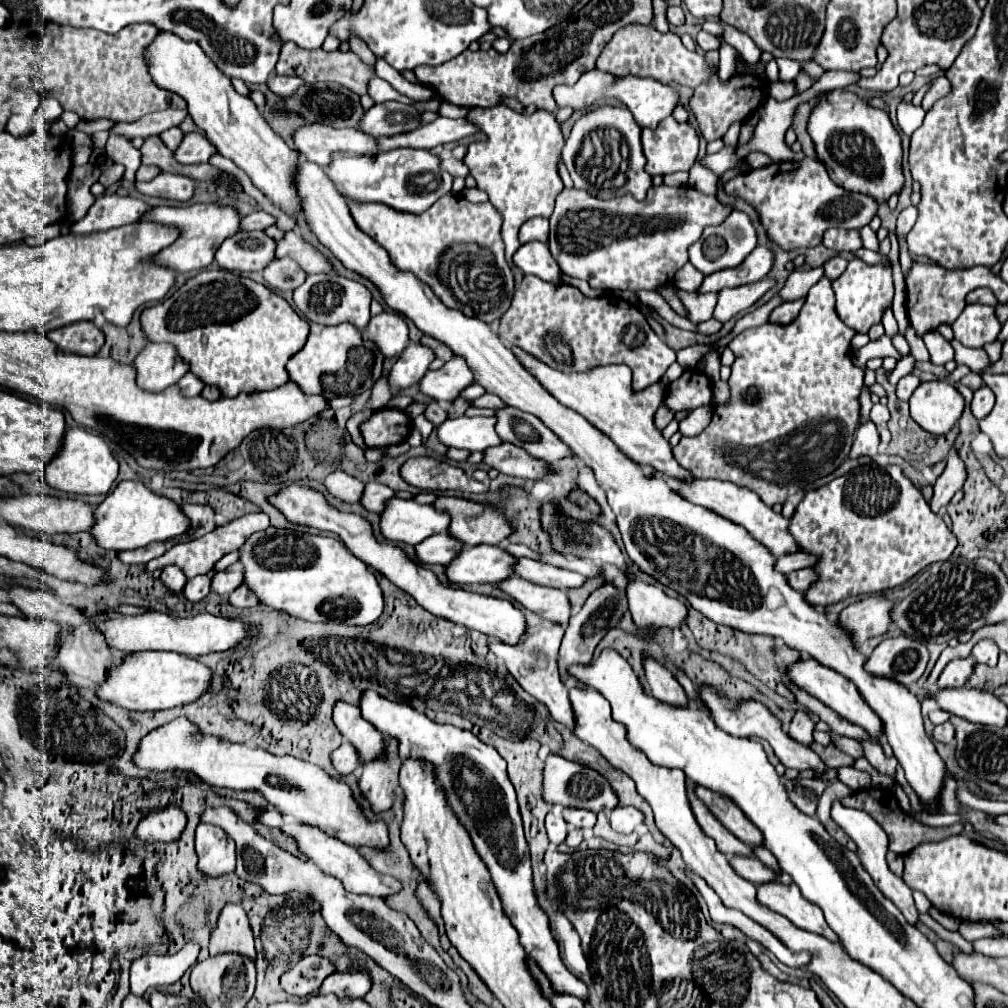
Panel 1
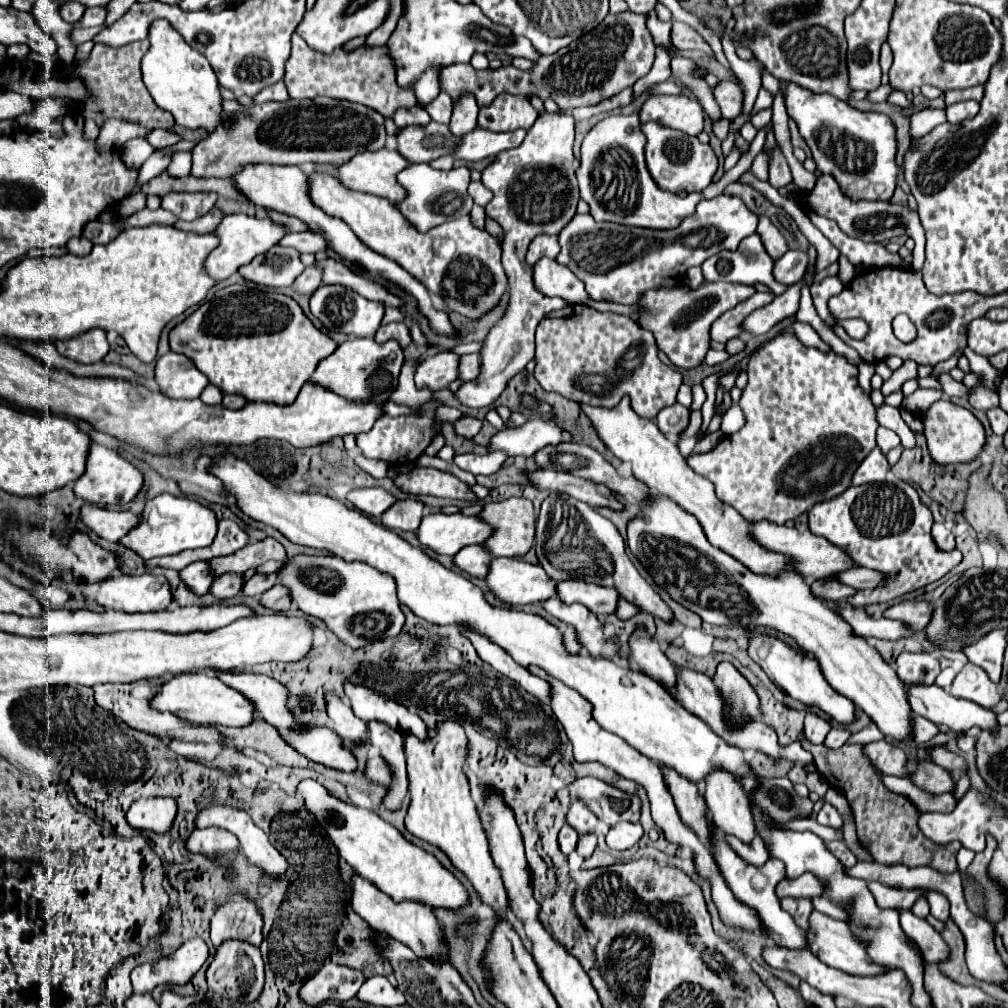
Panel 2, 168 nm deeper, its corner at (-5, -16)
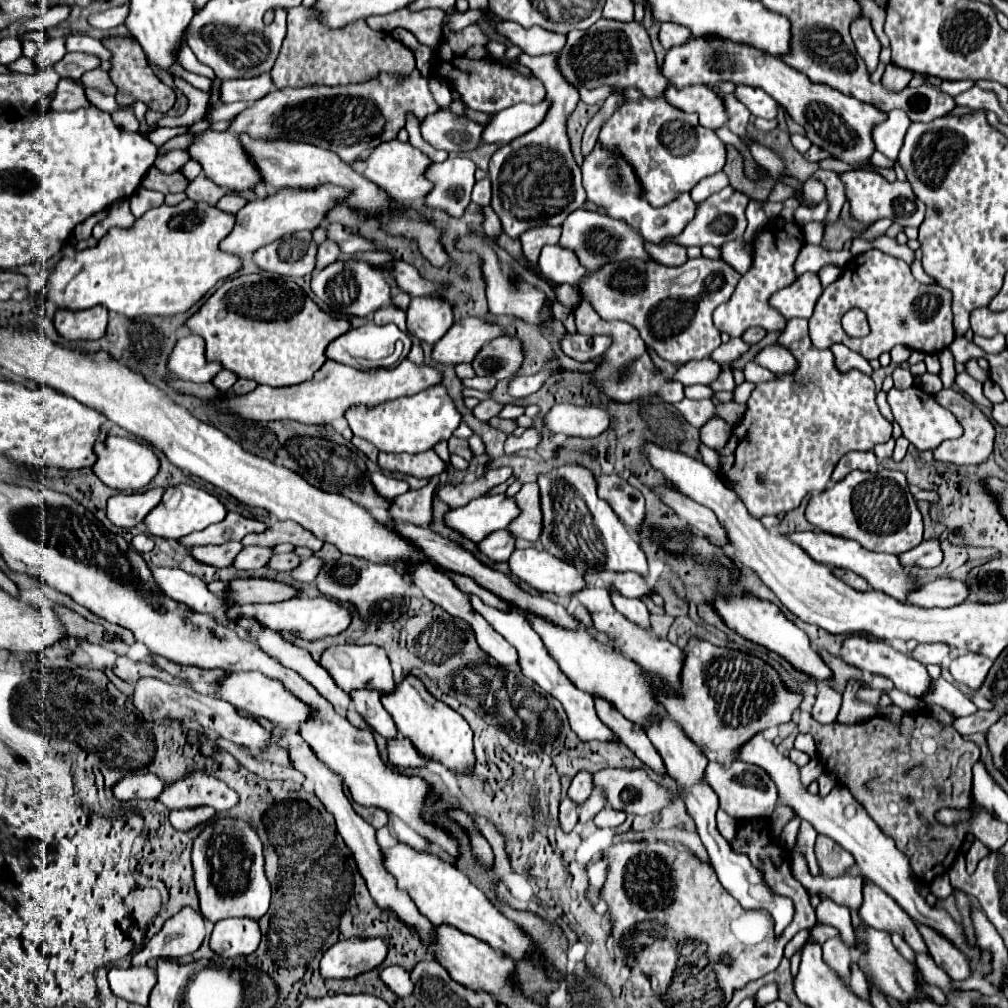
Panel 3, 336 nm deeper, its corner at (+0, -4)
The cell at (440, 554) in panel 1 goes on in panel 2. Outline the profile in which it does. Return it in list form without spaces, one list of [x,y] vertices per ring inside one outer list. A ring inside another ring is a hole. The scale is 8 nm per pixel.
[[[468,546],[462,548],[458,554],[454,554],[454,566],[474,578],[486,576],[490,560],[492,556],[484,550],[484,546]]]

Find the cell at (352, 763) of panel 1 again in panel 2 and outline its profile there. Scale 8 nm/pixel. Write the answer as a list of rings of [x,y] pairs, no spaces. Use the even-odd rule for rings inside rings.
[[[376,748],[368,750],[368,762],[364,768],[364,776],[372,782],[372,784],[380,784],[380,786],[388,786],[392,782],[392,774],[388,764],[380,758]]]

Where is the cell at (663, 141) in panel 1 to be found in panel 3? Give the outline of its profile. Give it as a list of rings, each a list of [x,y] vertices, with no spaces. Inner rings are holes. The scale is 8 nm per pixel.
[[[663,98],[625,100],[601,126],[597,142],[607,152],[627,160],[641,184],[643,198],[651,206],[663,206],[681,192],[691,192],[699,180],[721,172],[725,166],[725,144],[709,128],[697,122],[695,114],[679,112]]]

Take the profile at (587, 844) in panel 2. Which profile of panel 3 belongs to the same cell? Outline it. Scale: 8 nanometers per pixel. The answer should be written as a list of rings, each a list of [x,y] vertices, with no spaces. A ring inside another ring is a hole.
[[[593,792],[593,794],[589,796],[589,800],[581,804],[581,812],[579,812],[579,816],[581,816],[581,818],[585,816],[581,822],[591,820],[591,818],[593,818],[605,804],[607,804],[607,800],[603,800],[603,792]]]

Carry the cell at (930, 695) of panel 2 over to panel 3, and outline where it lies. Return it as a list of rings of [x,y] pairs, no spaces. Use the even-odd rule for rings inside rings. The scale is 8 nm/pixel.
[[[849,636],[843,640],[841,644],[843,648],[843,660],[851,666],[857,666],[859,670],[863,672],[869,672],[869,674],[881,674],[889,680],[895,682],[895,688],[899,688],[901,692],[907,692],[915,698],[921,698],[927,690],[929,690],[929,684],[931,684],[931,678],[927,674],[927,668],[923,664],[919,664],[915,658],[911,658],[909,654],[903,654],[899,650],[895,650],[893,646],[889,646],[887,642],[881,642],[881,640],[869,640],[867,636]]]

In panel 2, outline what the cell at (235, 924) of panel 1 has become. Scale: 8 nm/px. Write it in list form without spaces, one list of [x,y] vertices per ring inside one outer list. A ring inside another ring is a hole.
[[[232,896],[230,902],[226,902],[224,906],[220,906],[216,910],[216,914],[212,916],[210,922],[210,938],[214,948],[218,948],[224,940],[244,940],[248,944],[256,944],[256,948],[262,942],[262,918],[258,914],[258,908],[252,900],[244,900],[242,896]]]

